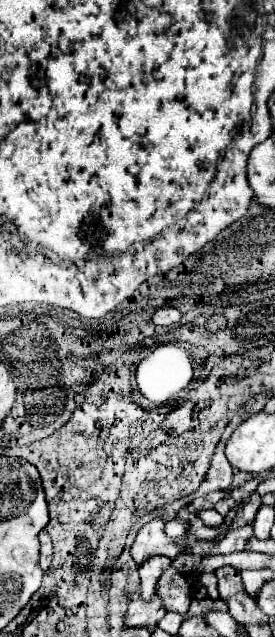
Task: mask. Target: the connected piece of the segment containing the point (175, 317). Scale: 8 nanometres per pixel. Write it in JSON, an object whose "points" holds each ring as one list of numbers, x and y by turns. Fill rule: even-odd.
{"points":[[162,307,162,309,158,309,154,315,152,315,152,321,156,323,156,325,164,325,164,327,170,327,170,325,174,325,174,323,178,323,180,321,180,311,178,309,172,309,172,307]]}

